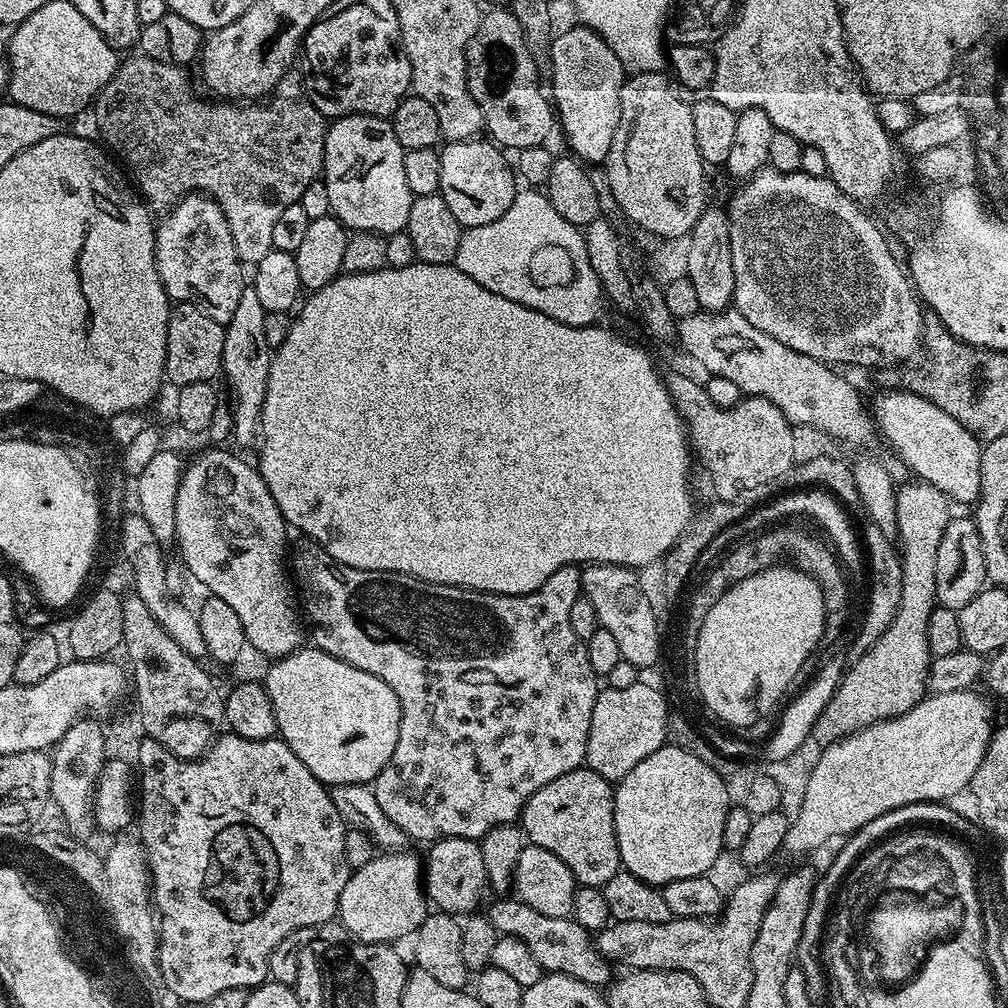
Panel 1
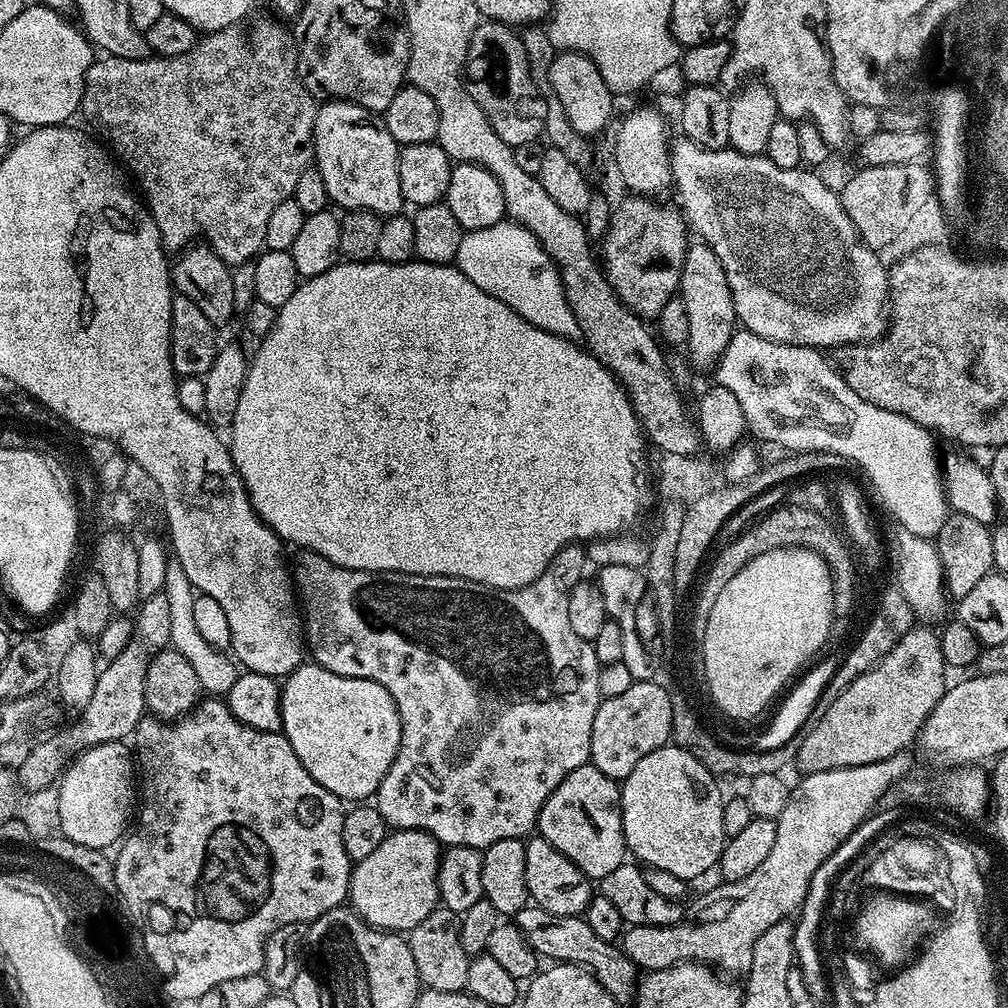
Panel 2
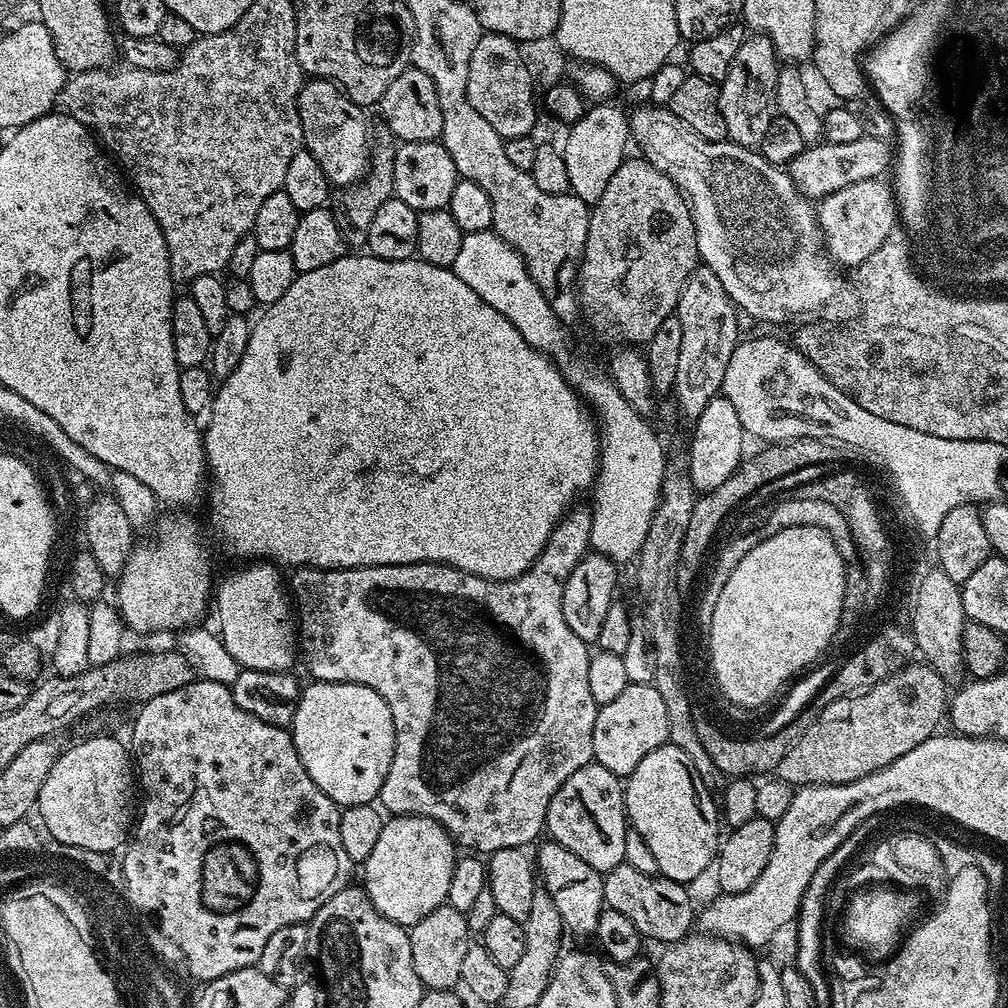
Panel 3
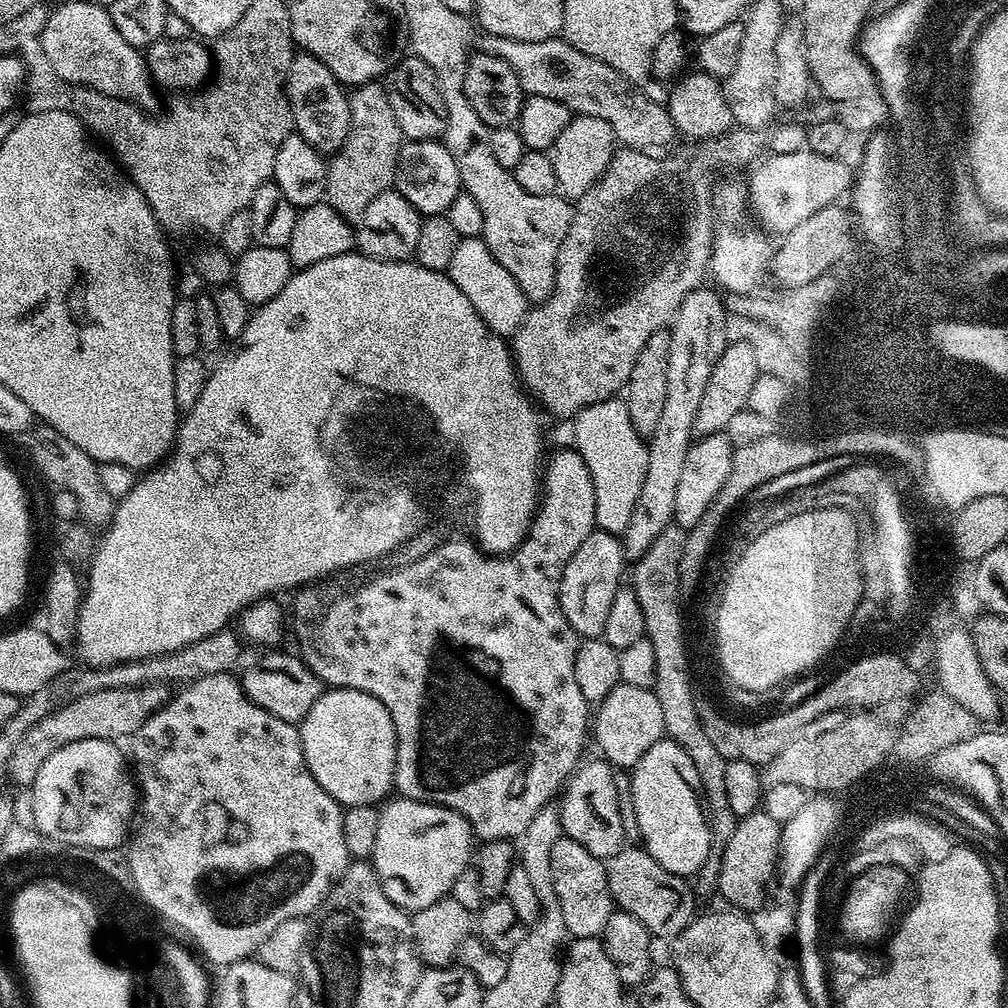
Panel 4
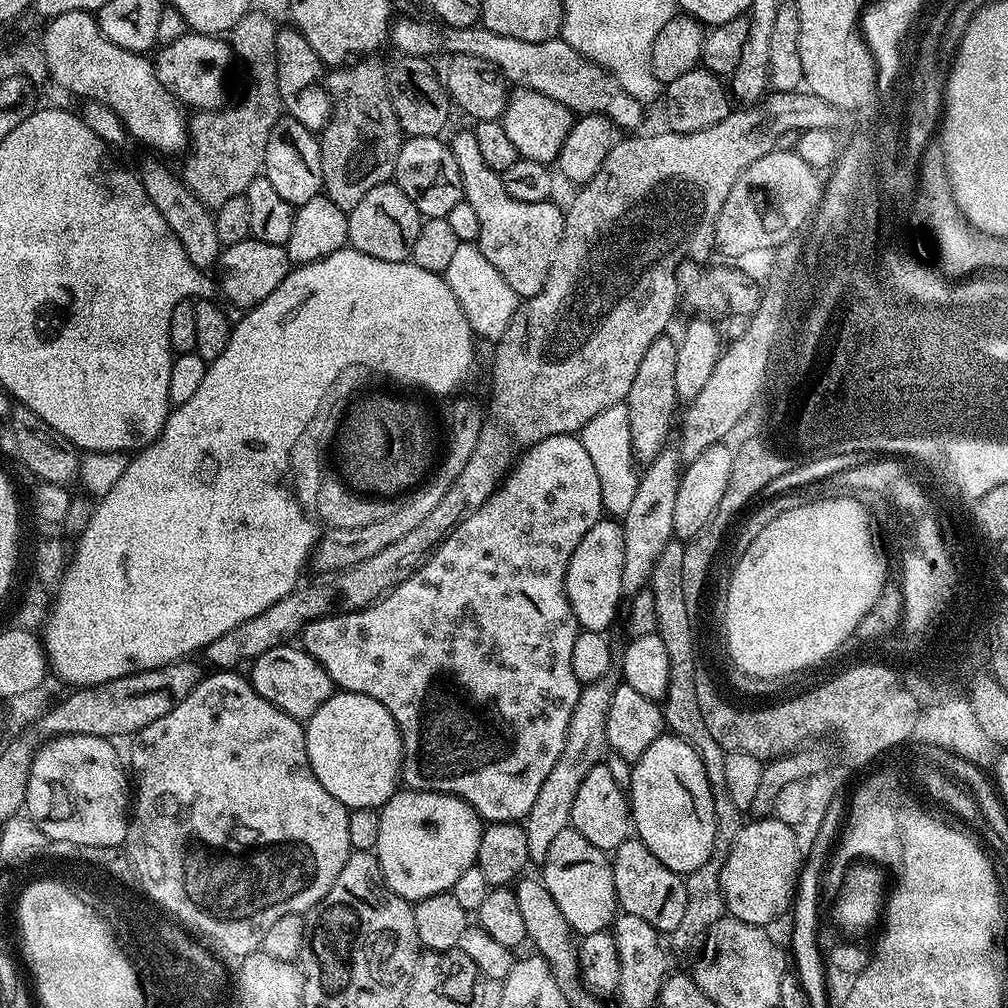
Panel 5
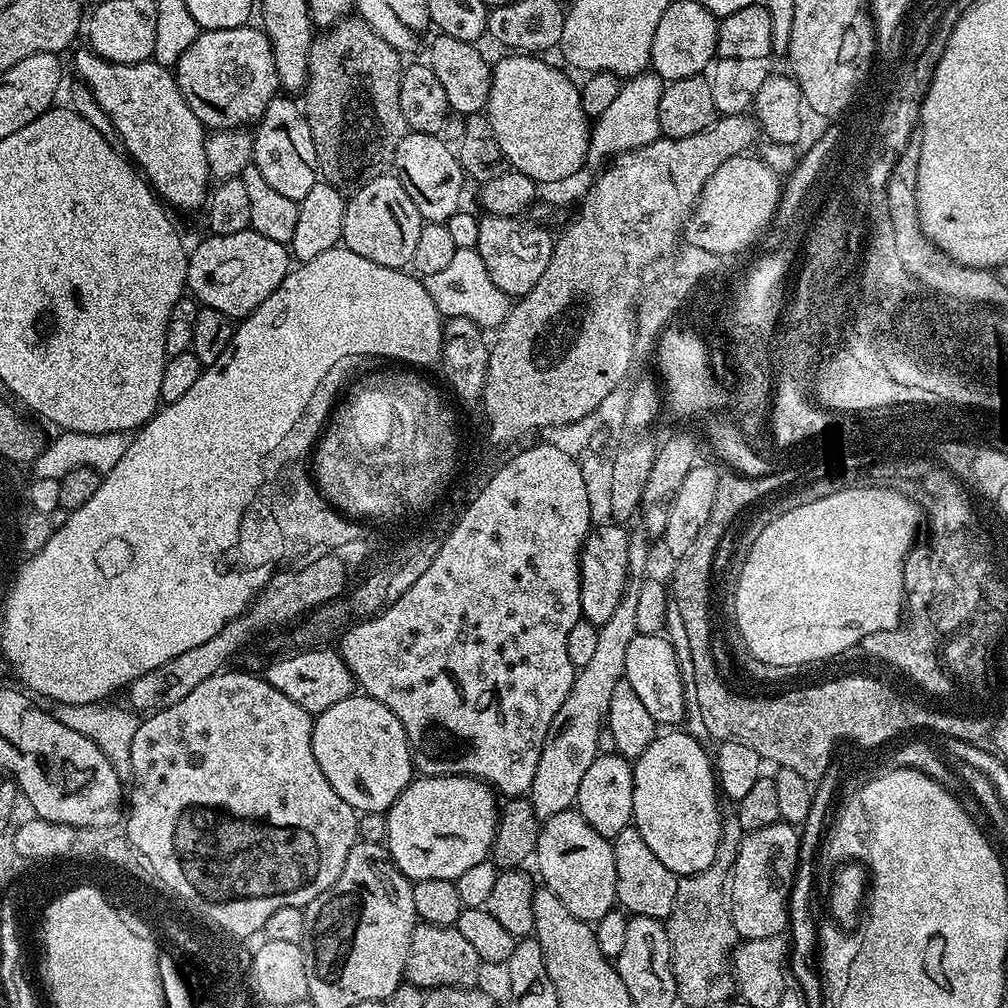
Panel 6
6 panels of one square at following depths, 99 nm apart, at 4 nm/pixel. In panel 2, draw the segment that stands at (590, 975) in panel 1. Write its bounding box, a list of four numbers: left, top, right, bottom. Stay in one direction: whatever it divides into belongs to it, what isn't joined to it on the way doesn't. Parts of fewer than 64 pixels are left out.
[514,906,638,1005]

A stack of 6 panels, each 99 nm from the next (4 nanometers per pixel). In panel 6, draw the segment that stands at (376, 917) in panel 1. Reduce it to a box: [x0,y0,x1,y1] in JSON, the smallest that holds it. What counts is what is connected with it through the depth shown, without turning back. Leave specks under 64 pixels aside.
[386,776,498,882]

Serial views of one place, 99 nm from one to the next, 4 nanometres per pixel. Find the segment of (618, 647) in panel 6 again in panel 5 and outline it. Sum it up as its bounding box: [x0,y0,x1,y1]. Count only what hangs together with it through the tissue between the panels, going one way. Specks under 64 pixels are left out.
[522,450,681,862]

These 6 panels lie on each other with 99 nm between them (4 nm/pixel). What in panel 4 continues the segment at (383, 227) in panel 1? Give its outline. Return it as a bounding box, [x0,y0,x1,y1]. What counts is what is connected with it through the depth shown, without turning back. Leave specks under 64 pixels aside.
[284,52,350,154]

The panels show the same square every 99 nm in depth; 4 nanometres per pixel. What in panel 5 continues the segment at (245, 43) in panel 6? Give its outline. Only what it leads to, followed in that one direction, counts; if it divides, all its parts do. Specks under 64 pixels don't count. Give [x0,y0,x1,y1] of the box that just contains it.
[154,31,234,110]

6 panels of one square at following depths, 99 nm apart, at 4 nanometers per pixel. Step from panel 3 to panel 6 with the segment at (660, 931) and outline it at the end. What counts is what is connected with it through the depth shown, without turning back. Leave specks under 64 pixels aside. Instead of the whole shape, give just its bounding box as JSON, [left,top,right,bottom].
[612,826,678,921]

